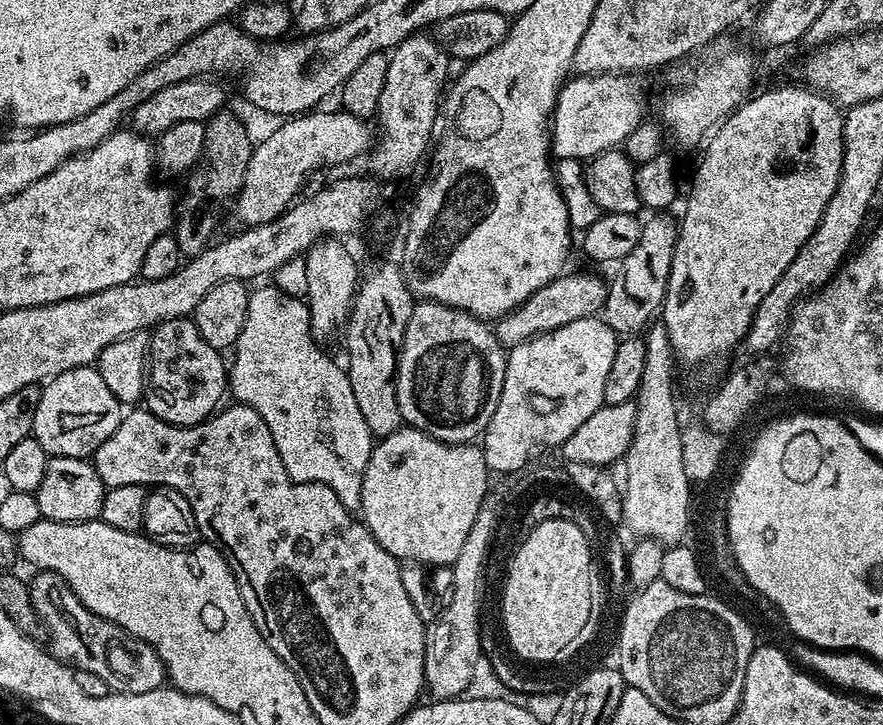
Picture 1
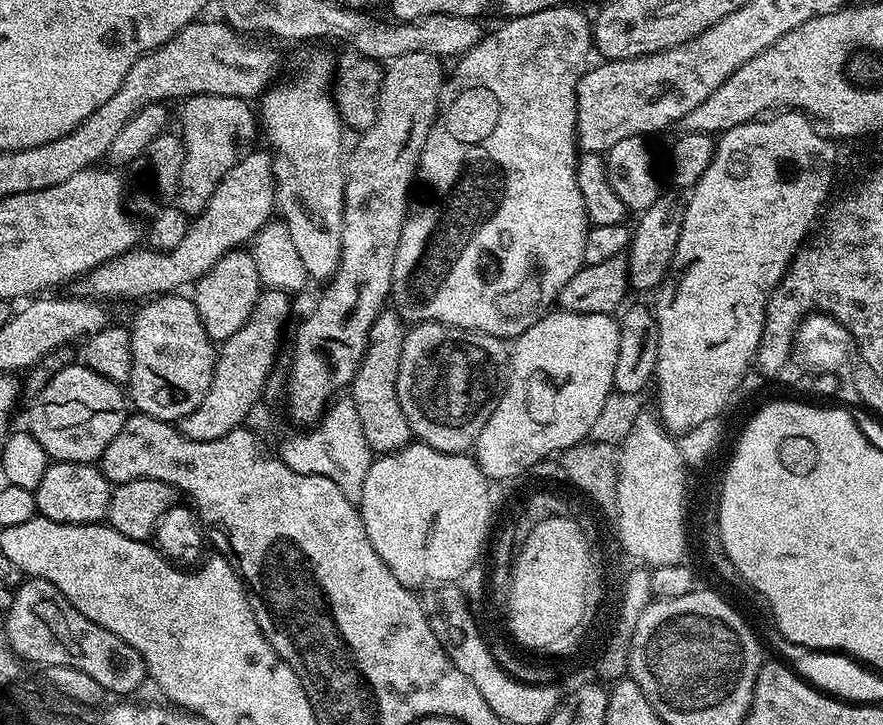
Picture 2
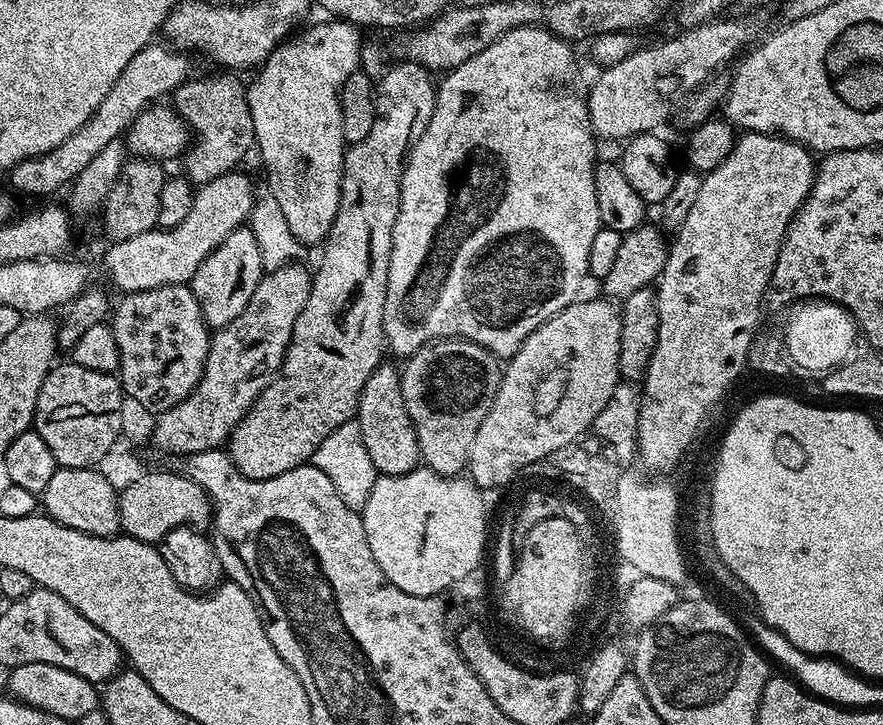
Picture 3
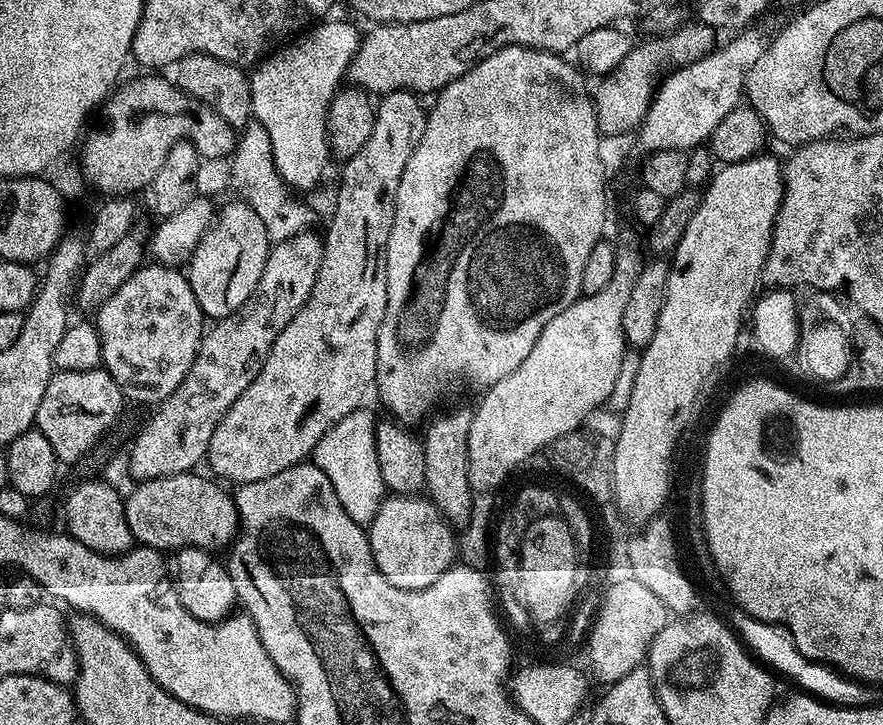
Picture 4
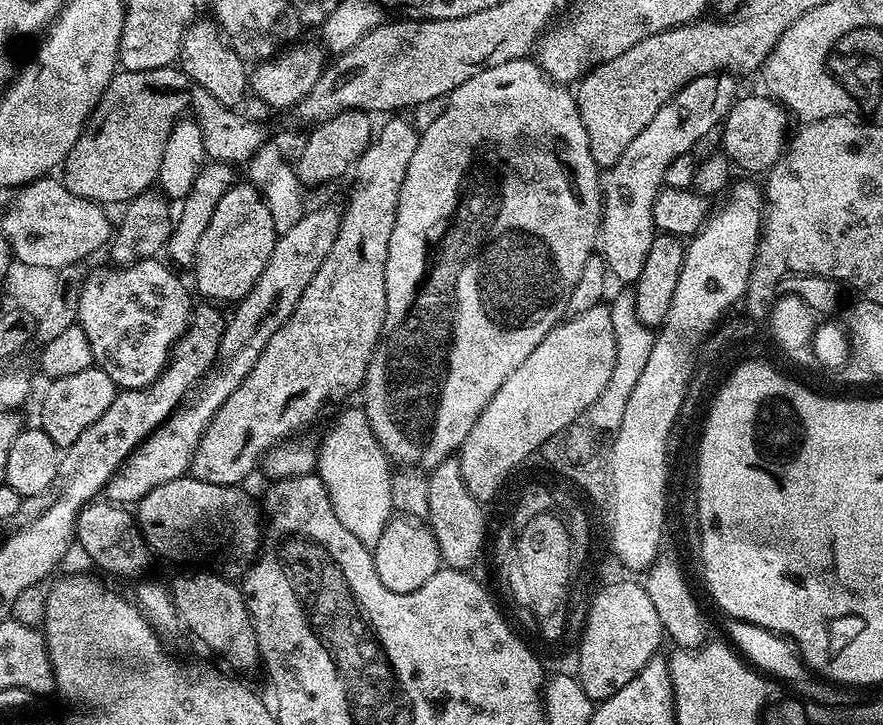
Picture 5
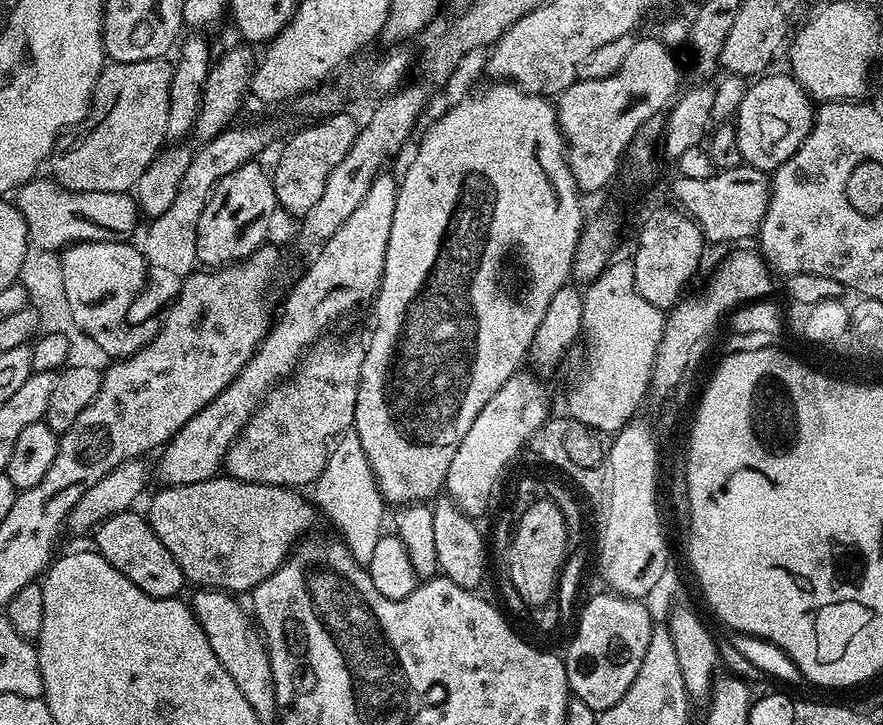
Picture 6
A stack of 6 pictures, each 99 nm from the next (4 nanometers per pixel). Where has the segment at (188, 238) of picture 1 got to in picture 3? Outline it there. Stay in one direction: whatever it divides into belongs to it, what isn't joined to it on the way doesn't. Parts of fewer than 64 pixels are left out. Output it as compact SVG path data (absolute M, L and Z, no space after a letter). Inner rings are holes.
M220 75L224 76L200 76L197 80L196 77L189 79L188 83L178 85L170 96L171 107L176 109L176 113L194 133L194 143L183 157L183 171L187 179L196 186L214 182L214 178L233 171L239 165L236 163L248 151L253 151L256 142L254 118L250 118L245 85L240 85L232 77L235 75Z

